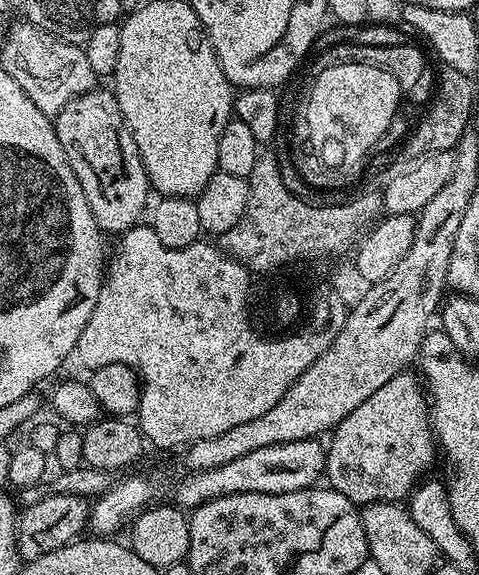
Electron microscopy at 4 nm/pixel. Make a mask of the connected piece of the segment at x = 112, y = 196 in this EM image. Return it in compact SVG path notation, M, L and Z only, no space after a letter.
M97 89L95 91L87 91L84 95L76 96L74 101L70 101L62 110L54 117L54 126L56 128L56 136L62 145L62 149L68 158L70 169L74 169L74 177L78 177L78 185L82 185L82 193L86 193L86 201L90 205L90 209L94 213L96 223L100 227L101 232L109 233L108 231L116 231L115 233L123 233L130 230L131 227L137 226L141 222L140 214L149 206L148 191L150 192L150 184L148 182L148 174L142 165L142 157L138 153L138 145L134 145L134 137L130 133L130 129L126 125L126 121L122 117L122 109L118 105L115 94L111 90L103 91Z

